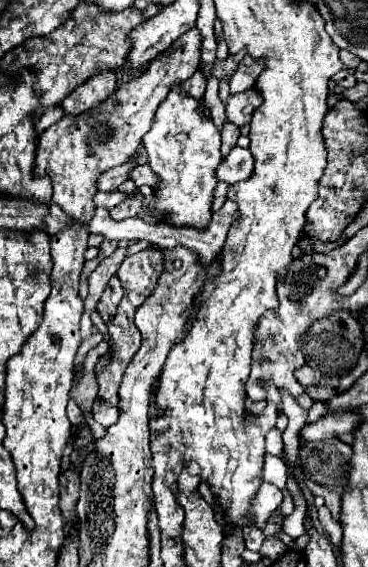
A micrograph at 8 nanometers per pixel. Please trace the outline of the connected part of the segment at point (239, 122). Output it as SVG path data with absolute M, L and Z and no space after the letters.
M255 87L241 95L231 95L227 101L227 119L237 127L243 127L253 117L257 105L261 105L261 93Z

